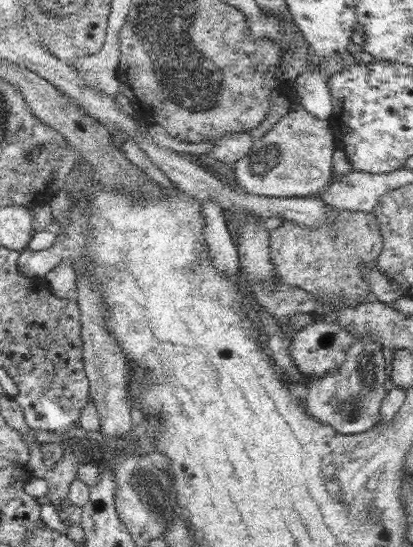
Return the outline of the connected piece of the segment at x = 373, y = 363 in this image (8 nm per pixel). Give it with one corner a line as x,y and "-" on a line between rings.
369,336
354,337
348,357
334,373
310,378
306,386
309,388
307,413
331,424
342,434
358,434
371,429
379,419
379,409
388,393
384,386
387,381
385,354
385,347
373,342

